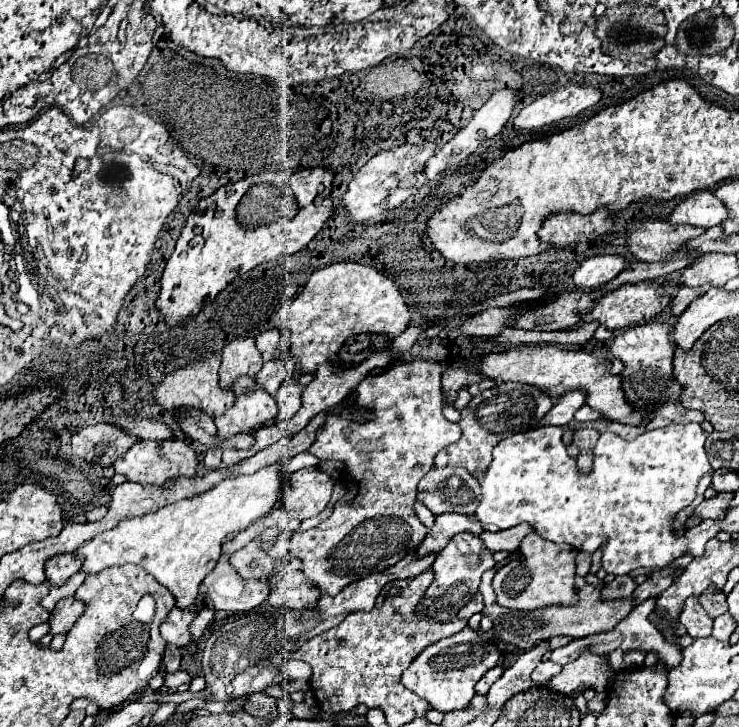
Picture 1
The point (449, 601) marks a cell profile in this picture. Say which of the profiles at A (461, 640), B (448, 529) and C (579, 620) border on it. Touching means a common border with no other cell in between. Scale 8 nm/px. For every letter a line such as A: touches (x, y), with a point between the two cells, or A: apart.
A: apart
B: touches (456, 534)
C: touches (481, 578)

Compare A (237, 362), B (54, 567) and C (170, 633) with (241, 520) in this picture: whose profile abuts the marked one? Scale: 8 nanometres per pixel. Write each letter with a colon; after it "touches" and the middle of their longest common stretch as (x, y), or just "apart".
A: apart
B: touches (79, 558)
C: touches (183, 610)

